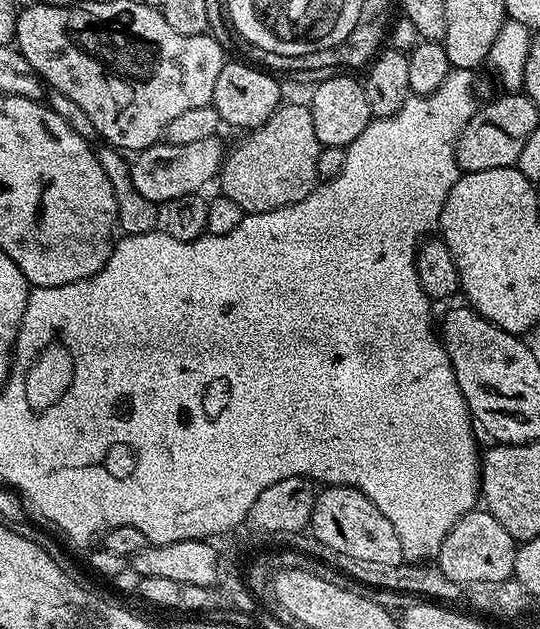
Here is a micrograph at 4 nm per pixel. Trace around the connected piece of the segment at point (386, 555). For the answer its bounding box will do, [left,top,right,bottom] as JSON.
[309,487,404,566]

